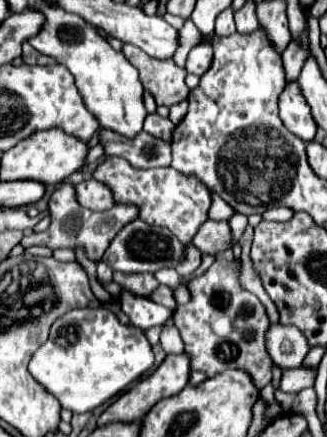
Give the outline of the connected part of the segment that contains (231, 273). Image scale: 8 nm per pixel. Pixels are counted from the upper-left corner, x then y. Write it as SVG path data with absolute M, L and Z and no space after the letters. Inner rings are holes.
M231 249L217 253L215 263L187 285L191 301L179 305L173 317L185 343L185 353L191 359L191 371L203 371L207 377L215 377L223 369L241 369L249 373L257 389L263 389L271 381L273 363L265 349L265 329L269 329L269 319L261 301L239 285L237 269ZM217 323L221 325L221 335L213 327Z

